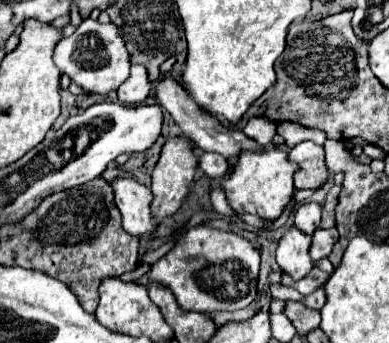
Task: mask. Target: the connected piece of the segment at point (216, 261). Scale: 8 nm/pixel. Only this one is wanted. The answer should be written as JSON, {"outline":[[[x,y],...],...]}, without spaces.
{"outline":[[[210,226],[190,228],[174,248],[164,254],[146,274],[142,274],[136,282],[146,286],[152,282],[166,284],[172,288],[178,304],[186,310],[196,310],[202,314],[226,310],[234,312],[246,308],[256,300],[256,282],[260,268],[260,252],[246,238],[216,230]]]}

